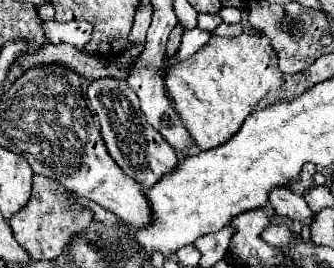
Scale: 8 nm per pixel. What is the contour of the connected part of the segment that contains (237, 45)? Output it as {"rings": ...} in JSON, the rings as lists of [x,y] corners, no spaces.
{"rings":[[[242,33],[238,37],[212,35],[196,55],[184,61],[174,61],[174,55],[168,57],[166,89],[184,127],[202,151],[226,143],[256,109],[264,109],[280,101],[292,101],[310,87],[310,77],[300,73],[286,77],[280,73],[276,51],[268,37],[260,33]]]}

